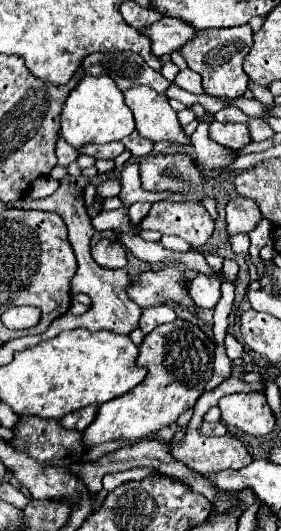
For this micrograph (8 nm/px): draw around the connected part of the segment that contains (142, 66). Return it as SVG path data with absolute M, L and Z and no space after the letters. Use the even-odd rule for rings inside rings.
M99 52L87 56L83 60L83 68L89 76L111 76L121 90L129 90L135 86L149 86L157 94L165 96L171 86L169 80L161 76L161 72L153 70L145 60L135 52Z

